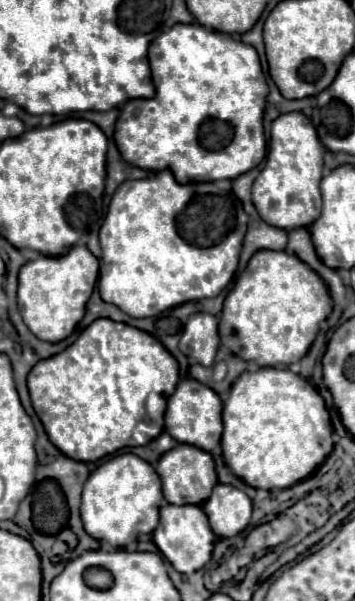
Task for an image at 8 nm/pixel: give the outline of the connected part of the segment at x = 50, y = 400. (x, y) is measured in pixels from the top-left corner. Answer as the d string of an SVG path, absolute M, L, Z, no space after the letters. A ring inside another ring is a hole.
M96 319L70 347L42 363L36 363L28 375L32 407L42 421L46 435L66 457L84 463L98 461L124 447L146 445L160 435L164 431L162 415L176 383L178 361L174 355L150 333L112 319Z

